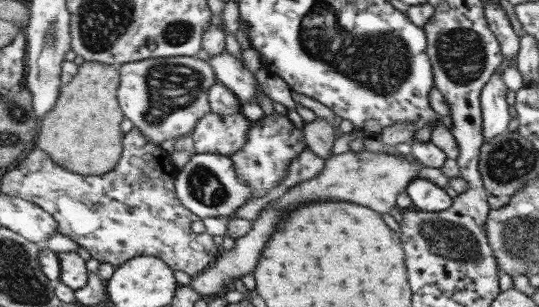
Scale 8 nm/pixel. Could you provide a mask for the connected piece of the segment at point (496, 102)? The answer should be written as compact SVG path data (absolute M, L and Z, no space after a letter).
M495 71L489 81L480 89L480 110L482 115L482 144L506 130L511 109L505 102L508 89L501 81L501 74Z

